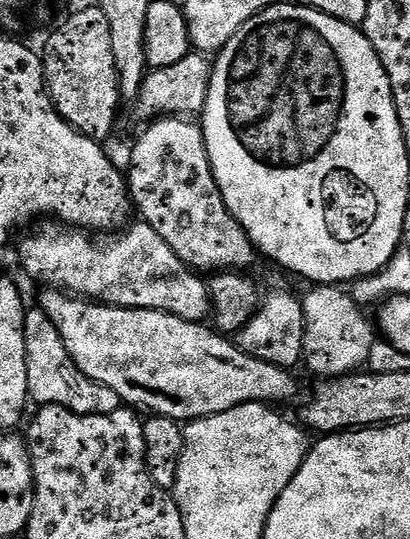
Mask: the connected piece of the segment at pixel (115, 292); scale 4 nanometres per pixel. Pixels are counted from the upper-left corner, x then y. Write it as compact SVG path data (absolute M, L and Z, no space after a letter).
M47 223L19 245L19 261L23 269L35 281L44 281L44 286L62 289L76 297L97 301L100 305L112 305L118 309L152 309L169 315L177 315L186 321L206 322L212 316L211 296L207 281L190 265L181 263L173 255L173 247L142 223L128 224L122 231L107 235L104 241L94 241L90 232L72 229L62 223Z

